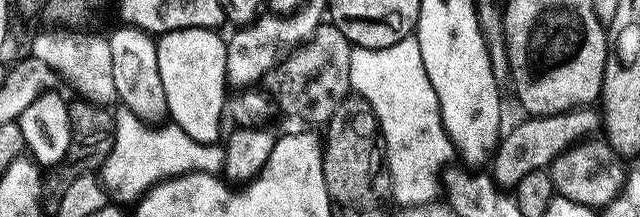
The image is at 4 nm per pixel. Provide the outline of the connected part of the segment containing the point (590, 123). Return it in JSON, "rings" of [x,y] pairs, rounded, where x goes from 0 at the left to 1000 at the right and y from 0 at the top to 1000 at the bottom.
{"rings":[[[913,488],[892,498],[886,516],[872,516],[863,535],[817,544],[817,558],[808,571],[797,594],[800,608],[794,627],[791,613],[778,650],[770,700],[770,742],[773,737],[770,825],[788,876],[803,876],[808,839],[820,820],[820,802],[859,779],[861,751],[880,700],[888,700],[906,654],[923,636],[930,604],[934,613],[939,590],[939,535],[928,493]]]}

